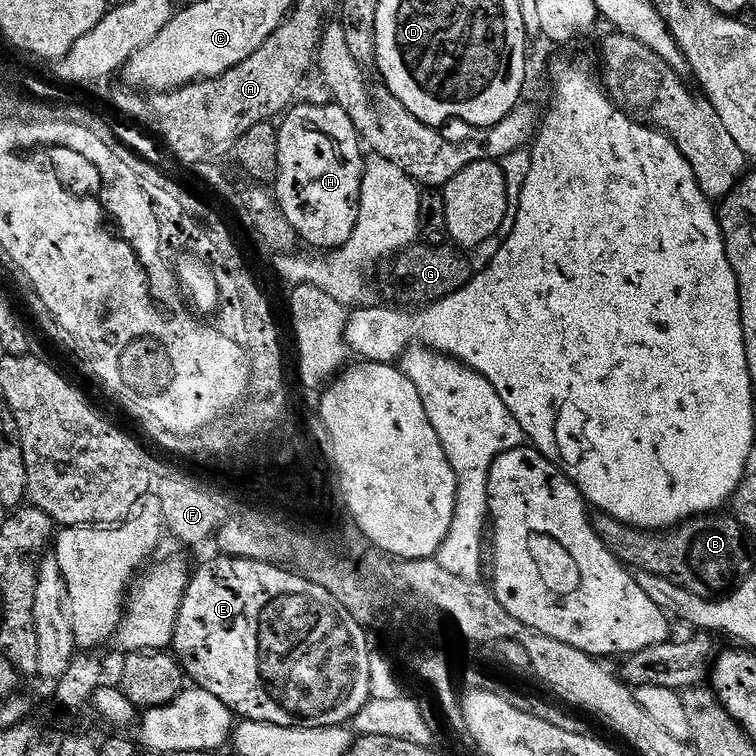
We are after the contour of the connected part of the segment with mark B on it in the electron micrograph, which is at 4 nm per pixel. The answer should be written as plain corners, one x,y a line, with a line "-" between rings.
598,510
591,511
589,516
599,540
625,567
670,578
676,585
699,597
713,599
730,592
754,568
744,547
746,534
730,516
722,518
720,514
709,514
693,517
665,530
631,528

